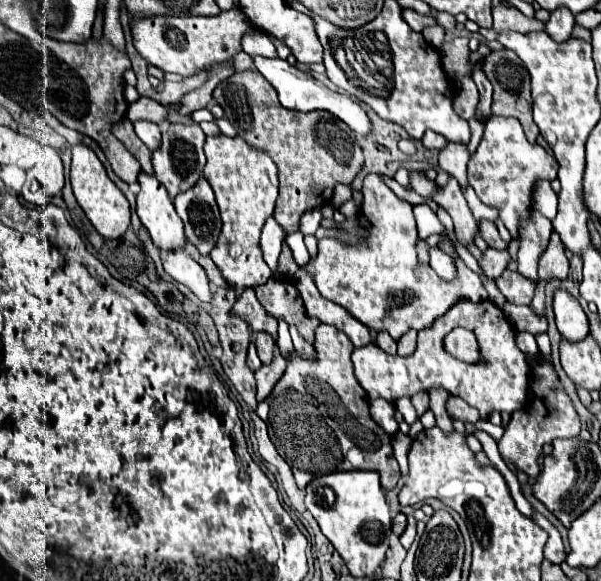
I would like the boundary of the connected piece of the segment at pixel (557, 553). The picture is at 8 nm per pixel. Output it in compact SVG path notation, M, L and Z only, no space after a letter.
M533 510L533 522L537 522L537 524L549 534L549 540L547 540L547 544L545 544L545 558L547 558L549 562L553 562L553 564L561 564L567 554L565 554L565 548L563 548L559 530L557 530L543 514L539 514L537 510Z

